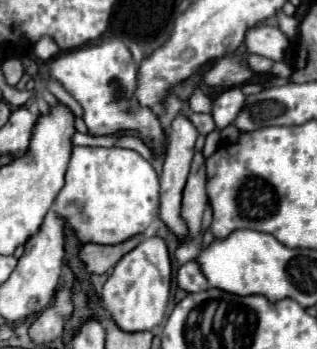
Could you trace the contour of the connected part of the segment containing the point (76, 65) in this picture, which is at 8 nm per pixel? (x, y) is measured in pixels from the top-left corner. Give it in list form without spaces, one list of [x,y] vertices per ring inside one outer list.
[[[115,36],[103,38],[101,42],[87,44],[53,58],[49,66],[49,76],[57,80],[85,110],[85,124],[91,136],[111,136],[117,130],[131,128],[141,134],[141,140],[157,154],[163,146],[163,130],[153,114],[153,110],[141,108],[135,102],[135,78],[137,64],[129,52],[129,46]]]

